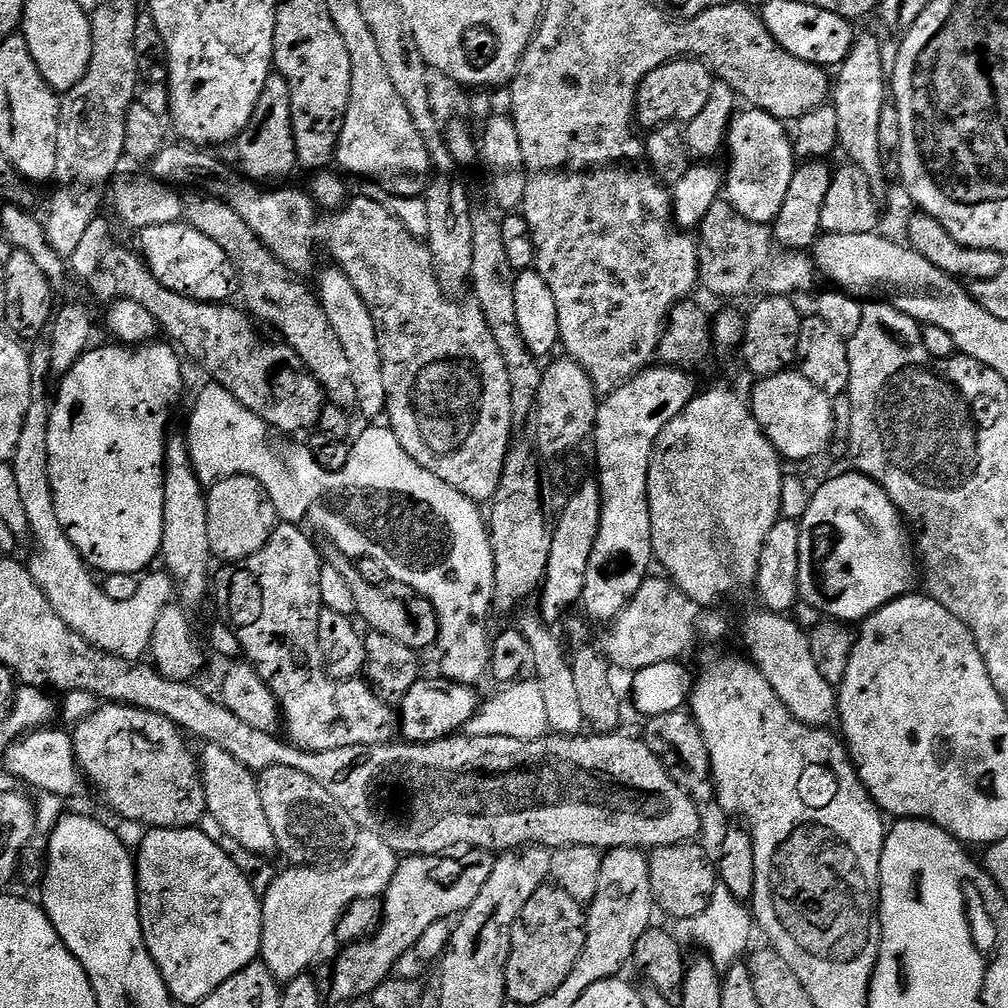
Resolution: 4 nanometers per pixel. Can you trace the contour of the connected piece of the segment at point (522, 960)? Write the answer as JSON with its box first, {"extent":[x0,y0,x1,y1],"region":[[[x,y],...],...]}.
{"extent":[504,882,587,1006],"region":[[[551,882],[534,890],[512,927],[508,961],[504,967],[505,997],[511,1003],[513,1000],[516,1004],[530,1006],[554,994],[554,990],[558,990],[558,986],[566,982],[570,970],[574,970],[574,962],[578,962],[582,954],[587,926],[585,905],[570,898],[566,890],[557,888]]]}

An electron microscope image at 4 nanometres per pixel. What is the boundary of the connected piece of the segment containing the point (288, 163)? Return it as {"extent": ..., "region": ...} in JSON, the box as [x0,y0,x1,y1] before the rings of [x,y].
{"extent":[234,74,297,182],"region":[[[273,74],[266,78],[258,106],[254,106],[254,114],[250,114],[250,122],[236,137],[234,147],[240,159],[239,171],[253,182],[284,182],[292,171],[297,171],[296,143],[292,129],[292,84],[286,82],[284,76]]]}

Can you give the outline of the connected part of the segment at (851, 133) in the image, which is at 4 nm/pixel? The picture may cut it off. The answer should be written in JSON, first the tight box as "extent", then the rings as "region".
{"extent":[834,32,890,189],"region":[[[868,32],[861,36],[859,33],[850,54],[838,65],[837,72],[840,73],[834,76],[834,103],[838,110],[839,151],[844,151],[848,155],[845,157],[856,164],[866,178],[870,178],[873,188],[883,189],[886,173],[878,150],[878,121],[882,118],[890,80],[886,75],[886,64],[884,68],[884,56],[880,53],[879,38]]]}

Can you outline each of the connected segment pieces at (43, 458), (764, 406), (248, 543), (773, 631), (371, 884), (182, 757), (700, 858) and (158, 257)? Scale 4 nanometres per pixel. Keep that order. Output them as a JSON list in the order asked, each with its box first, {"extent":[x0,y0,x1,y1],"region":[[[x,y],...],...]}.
[{"extent":[10,347,174,662],"region":[[[47,347],[31,353],[32,401],[26,422],[22,426],[22,435],[18,438],[18,450],[14,450],[10,461],[14,479],[18,481],[18,492],[22,494],[22,506],[26,509],[30,540],[36,543],[32,557],[26,560],[26,567],[36,585],[46,594],[50,606],[54,606],[54,610],[62,618],[62,622],[70,626],[70,630],[86,638],[86,642],[90,642],[95,648],[101,648],[124,660],[140,662],[149,655],[154,626],[160,612],[173,603],[174,581],[167,571],[149,571],[140,580],[134,598],[126,602],[114,602],[114,598],[104,593],[89,565],[73,549],[70,538],[62,530],[62,522],[58,522],[58,510],[54,510],[54,490],[50,482],[50,396],[49,393],[48,396],[44,393],[44,384],[40,381],[52,376],[51,357],[52,353]]]},{"extent":[750,370,834,462],"region":[[[785,370],[755,381],[750,407],[752,416],[766,434],[768,441],[785,461],[811,462],[823,457],[833,443],[834,400],[798,370]]]},{"extent":[206,474,278,562],"region":[[[243,474],[225,476],[216,481],[206,492],[208,498],[207,521],[209,523],[210,550],[220,562],[235,562],[258,554],[262,546],[274,534],[278,523],[276,507],[270,494],[254,477]]]},{"extent":[744,610,838,728],"region":[[[769,610],[759,611],[750,613],[744,620],[744,644],[748,647],[747,655],[752,663],[758,670],[762,670],[766,682],[774,686],[774,694],[782,698],[782,706],[786,706],[786,710],[790,710],[790,714],[794,714],[798,722],[815,728],[831,725],[831,720],[833,723],[838,712],[838,692],[833,684],[822,678],[822,673],[818,670],[817,663],[814,662],[808,641],[809,633],[805,629],[800,629],[794,621],[788,620],[792,618],[787,615]]]},{"extent":[259,831,398,982],"region":[[[361,831],[358,842],[354,846],[354,850],[343,857],[339,862],[333,863],[331,866],[288,866],[288,869],[273,882],[268,888],[268,893],[263,893],[260,909],[262,910],[262,942],[260,943],[259,959],[270,970],[270,974],[274,974],[274,978],[281,982],[287,982],[305,975],[309,971],[308,967],[315,962],[320,956],[320,951],[324,948],[324,943],[335,937],[336,927],[338,926],[338,918],[346,910],[346,906],[350,906],[350,902],[354,902],[358,898],[370,898],[371,896],[383,897],[384,891],[390,886],[390,882],[396,873],[398,863],[398,854],[386,842],[382,842],[382,838],[378,838],[378,834],[373,832]]]},{"extent":[71,702,208,828],"region":[[[115,702],[105,703],[103,706],[97,707],[94,714],[90,714],[83,720],[81,724],[75,725],[74,731],[71,733],[72,741],[76,747],[76,761],[80,763],[80,770],[85,777],[108,799],[108,804],[117,812],[120,820],[136,820],[138,823],[153,828],[191,828],[199,825],[200,819],[205,819],[208,807],[206,806],[206,790],[202,778],[198,775],[198,756],[195,751],[188,749],[185,733],[176,727],[174,722],[170,722],[170,718],[166,718],[162,714],[154,714],[150,710],[142,710],[141,708],[131,708],[128,704],[117,704]]]},{"extent":[648,842,718,922],"region":[[[700,842],[686,844],[667,844],[651,849],[648,856],[650,866],[650,890],[657,909],[660,908],[677,922],[692,920],[708,905],[713,888],[717,887],[718,877],[713,857],[708,857]]]},{"extent":[139,222,237,304],"region":[[[187,222],[159,224],[139,229],[139,251],[148,264],[148,269],[166,286],[192,300],[204,300],[208,304],[223,304],[237,295],[236,271],[226,258],[226,250],[211,238],[206,238],[196,227]]]}]

